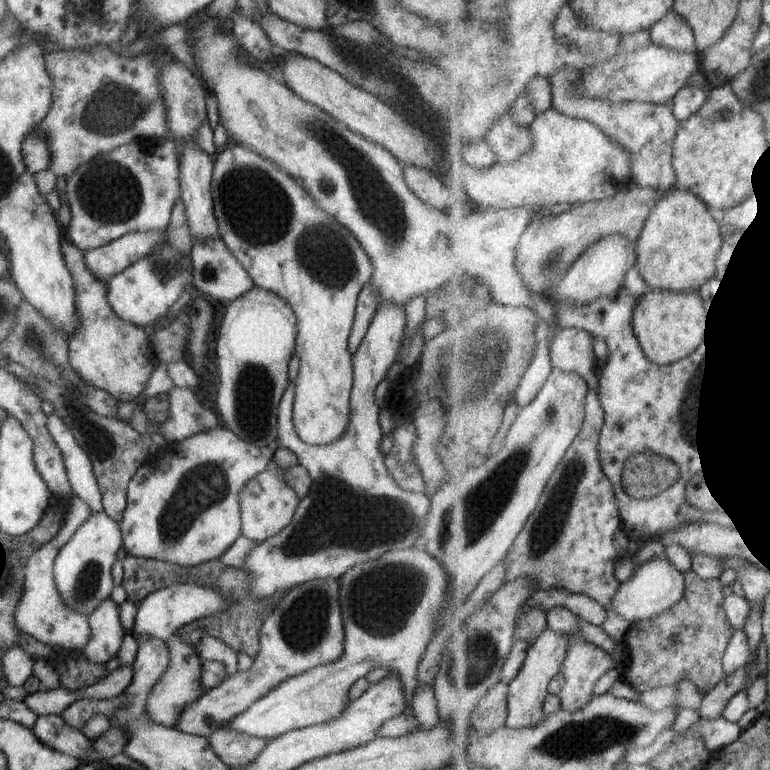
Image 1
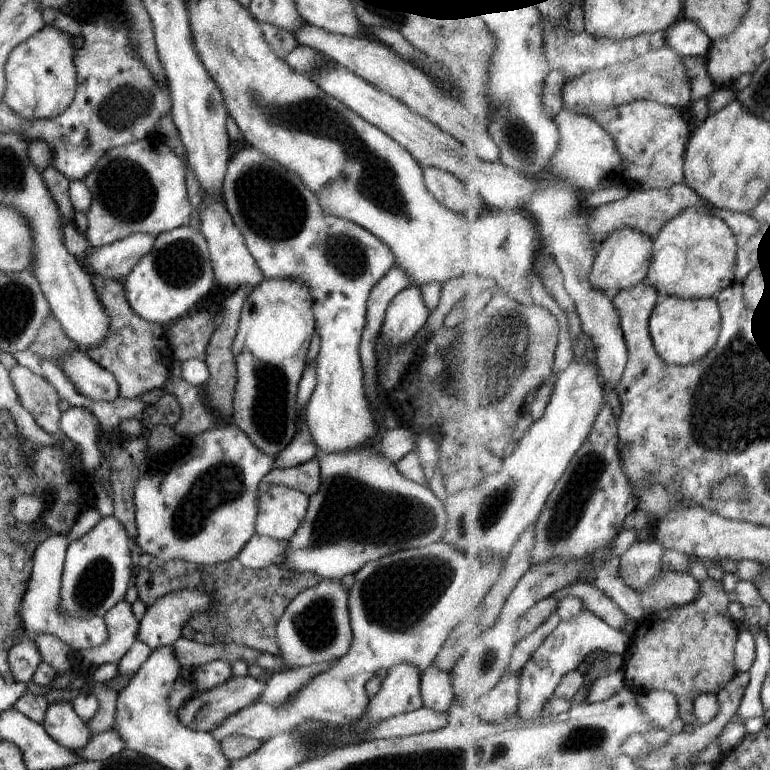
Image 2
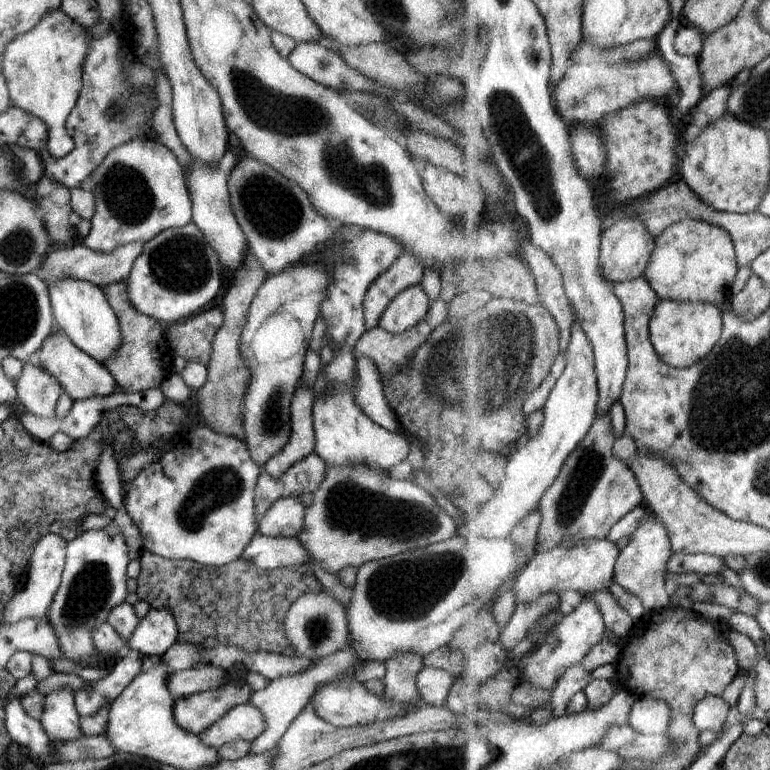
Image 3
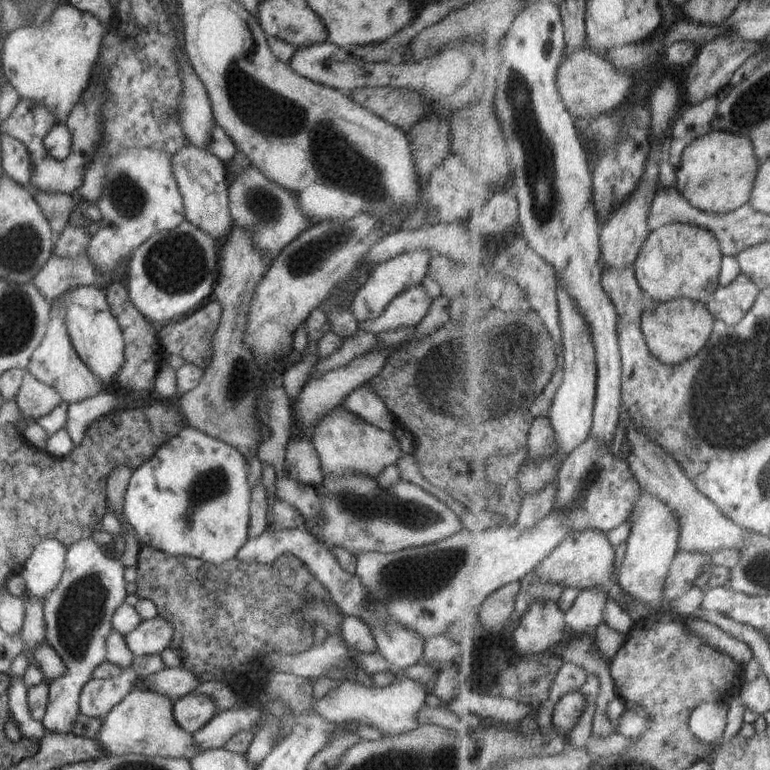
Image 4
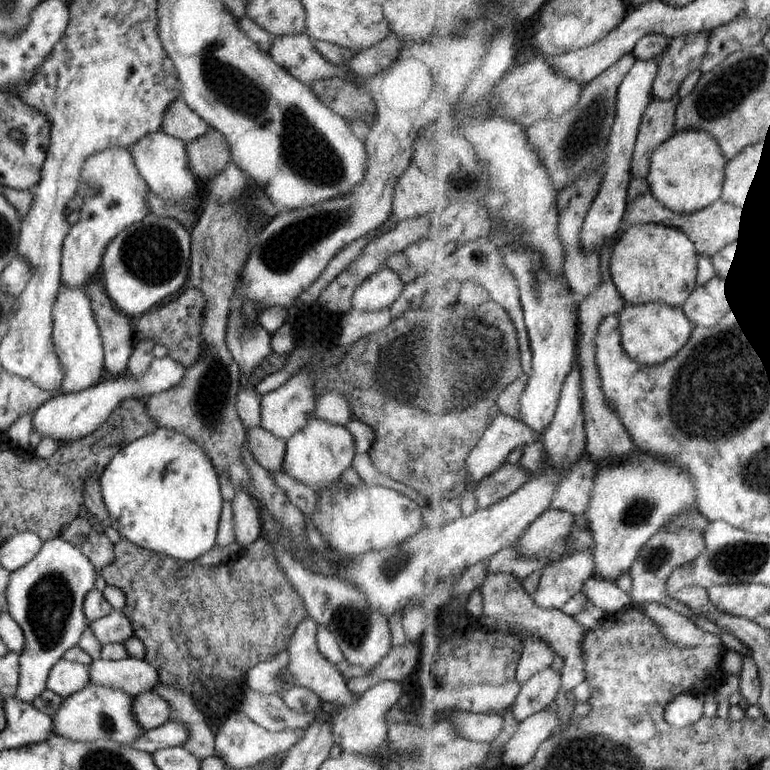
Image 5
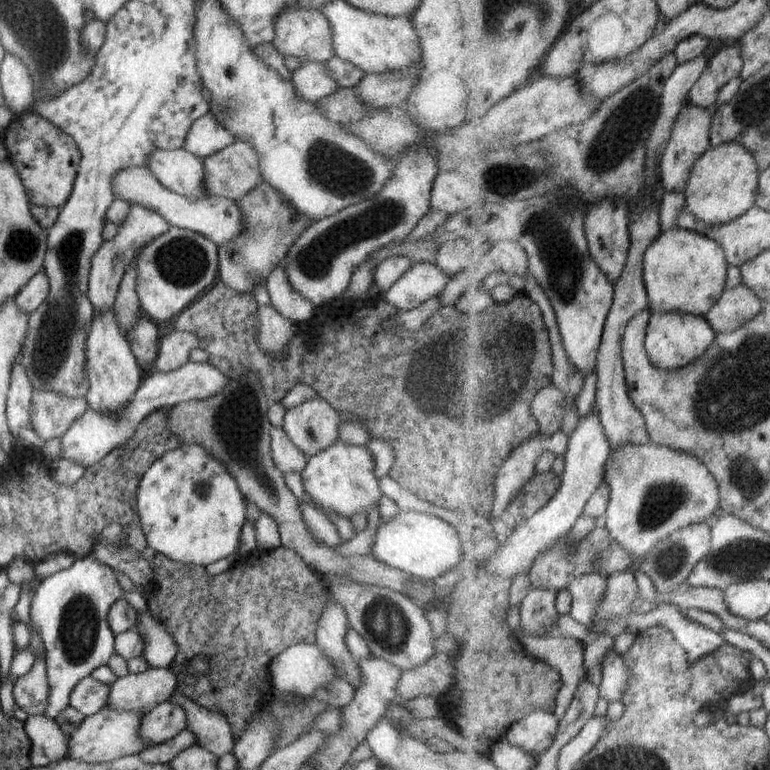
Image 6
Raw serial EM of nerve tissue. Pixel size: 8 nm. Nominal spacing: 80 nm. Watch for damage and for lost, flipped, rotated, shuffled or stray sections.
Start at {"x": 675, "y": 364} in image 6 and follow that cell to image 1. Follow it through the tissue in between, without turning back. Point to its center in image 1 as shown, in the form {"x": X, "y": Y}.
{"x": 671, "y": 327}

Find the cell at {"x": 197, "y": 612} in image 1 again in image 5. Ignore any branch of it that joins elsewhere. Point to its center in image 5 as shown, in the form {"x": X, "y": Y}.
{"x": 113, "y": 629}

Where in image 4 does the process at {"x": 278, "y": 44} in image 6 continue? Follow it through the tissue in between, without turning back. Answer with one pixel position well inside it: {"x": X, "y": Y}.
{"x": 284, "y": 15}

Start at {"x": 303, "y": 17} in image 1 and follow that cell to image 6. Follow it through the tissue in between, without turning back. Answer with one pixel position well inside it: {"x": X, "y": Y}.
{"x": 377, "y": 44}

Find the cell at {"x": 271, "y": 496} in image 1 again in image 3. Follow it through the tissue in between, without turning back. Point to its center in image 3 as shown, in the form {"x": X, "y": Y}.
{"x": 286, "y": 517}

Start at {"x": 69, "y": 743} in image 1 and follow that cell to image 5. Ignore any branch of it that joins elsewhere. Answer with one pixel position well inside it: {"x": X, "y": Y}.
{"x": 44, "y": 596}

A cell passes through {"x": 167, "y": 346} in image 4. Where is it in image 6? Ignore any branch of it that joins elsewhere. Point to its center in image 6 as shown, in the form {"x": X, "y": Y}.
{"x": 493, "y": 365}

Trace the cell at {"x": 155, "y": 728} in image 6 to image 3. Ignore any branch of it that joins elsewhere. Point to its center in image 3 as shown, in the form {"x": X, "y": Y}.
{"x": 195, "y": 713}

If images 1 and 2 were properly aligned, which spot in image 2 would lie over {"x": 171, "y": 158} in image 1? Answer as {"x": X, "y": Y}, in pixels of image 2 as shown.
{"x": 187, "y": 155}

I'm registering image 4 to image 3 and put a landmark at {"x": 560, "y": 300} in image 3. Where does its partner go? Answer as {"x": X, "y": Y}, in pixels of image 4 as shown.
{"x": 556, "y": 306}

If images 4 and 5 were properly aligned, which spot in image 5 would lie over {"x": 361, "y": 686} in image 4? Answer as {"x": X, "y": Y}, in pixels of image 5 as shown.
{"x": 328, "y": 696}

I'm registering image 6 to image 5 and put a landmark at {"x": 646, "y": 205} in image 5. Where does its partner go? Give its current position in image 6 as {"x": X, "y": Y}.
{"x": 680, "y": 208}

